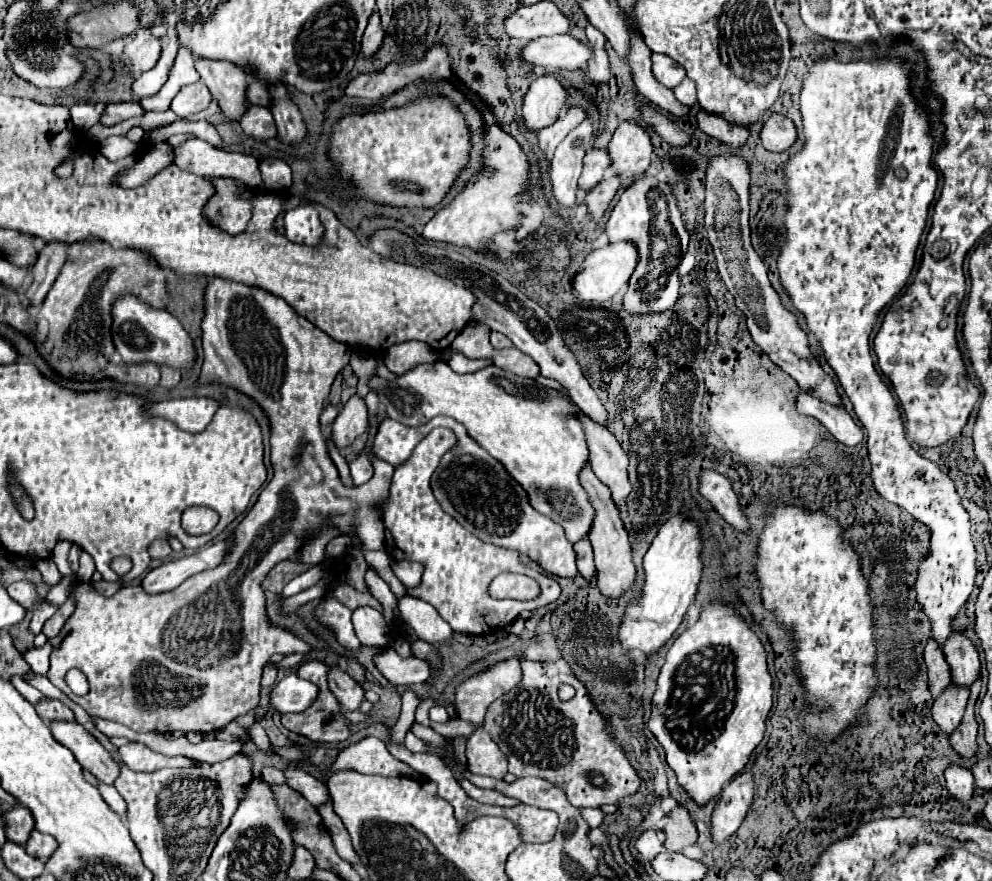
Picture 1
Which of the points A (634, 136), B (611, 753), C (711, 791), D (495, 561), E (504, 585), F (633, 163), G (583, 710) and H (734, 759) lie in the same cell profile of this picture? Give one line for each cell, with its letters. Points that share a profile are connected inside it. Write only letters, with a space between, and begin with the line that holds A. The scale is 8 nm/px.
A F
B G
C H
D
E

